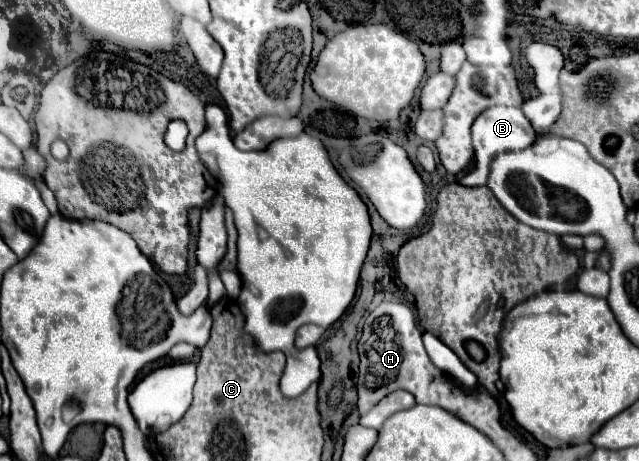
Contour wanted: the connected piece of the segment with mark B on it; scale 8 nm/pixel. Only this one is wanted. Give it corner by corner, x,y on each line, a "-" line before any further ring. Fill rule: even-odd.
490,107
478,115
472,125
472,145
476,153
476,171
468,172
459,183
467,187
486,185
486,175
490,167
490,159
502,151
526,149
530,143
536,141
536,131
532,129
530,121
522,115
518,107

